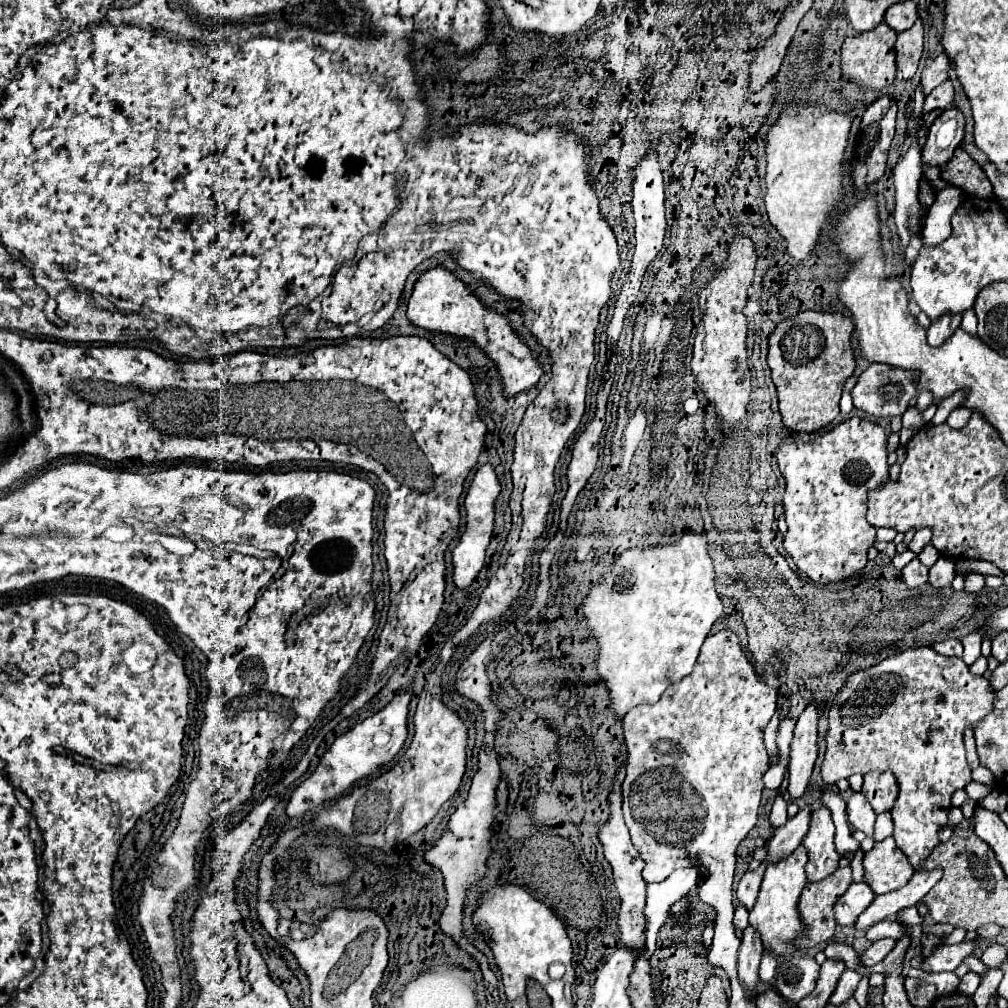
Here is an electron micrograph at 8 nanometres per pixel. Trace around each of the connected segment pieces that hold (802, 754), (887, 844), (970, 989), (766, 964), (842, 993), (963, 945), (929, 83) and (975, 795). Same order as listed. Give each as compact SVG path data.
M808 704L806 710L800 714L796 726L794 726L794 738L790 744L790 784L788 794L792 800L798 800L806 784L810 780L816 756L818 756L818 710L816 704Z
M894 838L876 842L862 858L864 882L870 884L876 896L902 888L914 874L906 854L896 846Z
M968 972L968 974L960 980L956 992L958 992L958 994L964 994L964 996L972 996L972 994L976 992L978 984L980 984L980 976L978 976L976 972Z
M764 950L764 956L762 956L762 964L760 964L760 980L764 982L770 982L776 974L776 960L772 954L768 954L768 950Z
M846 970L838 980L838 986L836 986L834 994L830 996L830 1004L846 1002L846 998L850 998L854 994L858 982L860 982L860 974L856 970Z
M964 940L960 944L952 944L952 946L940 946L932 956L924 958L924 962L932 968L932 972L954 972L964 958L972 956L974 950L978 948L980 940Z
M940 54L938 58L926 62L926 68L922 70L922 78L920 78L920 86L922 86L922 94L930 94L938 84L942 84L948 78L948 70L952 68L950 58L946 54Z
M970 782L964 790L968 792L968 796L970 796L972 800L976 800L976 802L978 802L980 798L988 796L988 792L992 790L992 786L986 786L986 784L980 784L980 782Z

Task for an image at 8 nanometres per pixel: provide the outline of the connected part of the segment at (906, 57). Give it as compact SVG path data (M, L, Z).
M916 20L916 24L910 30L898 34L896 44L894 44L896 66L898 66L898 72L904 80L910 80L916 74L918 60L922 54L922 44L924 44L922 20Z

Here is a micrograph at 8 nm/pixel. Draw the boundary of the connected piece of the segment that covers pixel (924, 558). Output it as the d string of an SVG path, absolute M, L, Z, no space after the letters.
M928 544L918 555L918 558L922 564L930 568L936 563L940 556L940 552L938 552L932 544Z

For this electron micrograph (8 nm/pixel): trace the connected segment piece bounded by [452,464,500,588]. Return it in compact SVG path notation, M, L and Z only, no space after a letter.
M484 464L476 470L474 480L466 492L464 508L466 508L466 530L460 536L460 542L452 550L452 580L458 588L468 588L472 580L478 576L478 572L484 568L486 560L486 548L492 540L492 526L494 526L494 500L500 494L500 484L498 478L492 470L490 464Z

